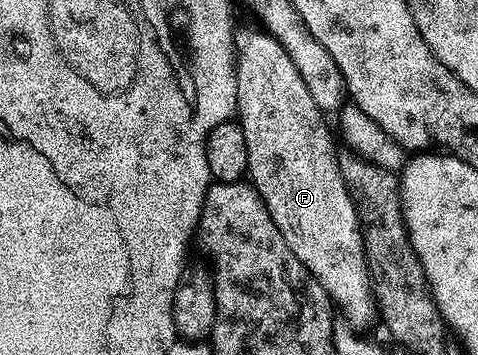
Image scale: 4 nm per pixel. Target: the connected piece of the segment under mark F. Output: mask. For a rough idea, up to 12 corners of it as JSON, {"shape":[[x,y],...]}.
{"shape":[[233,35],[248,181],[354,330],[375,322],[357,209],[299,69]]}

